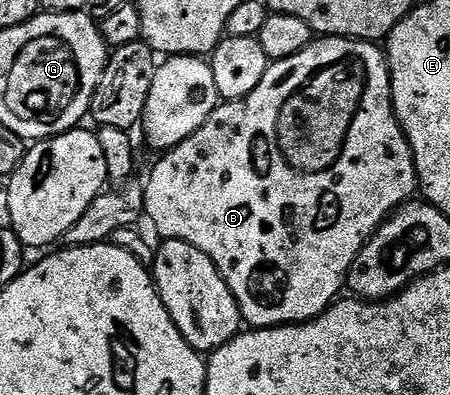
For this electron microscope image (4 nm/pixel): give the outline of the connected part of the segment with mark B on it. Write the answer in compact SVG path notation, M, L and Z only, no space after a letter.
M319 36L301 48L297 56L271 62L265 76L261 76L261 84L257 84L247 98L224 101L216 106L205 124L193 132L193 136L181 140L181 144L166 151L160 158L163 159L152 168L143 186L146 217L151 217L160 239L176 238L185 244L193 244L193 248L201 248L201 252L217 264L217 272L221 272L225 284L229 284L237 300L240 319L251 328L310 322L318 314L324 314L328 306L340 297L339 289L344 289L349 268L361 248L417 190L413 152L399 126L395 106L391 103L391 70L387 67L386 53L374 42L357 42L354 38Z

